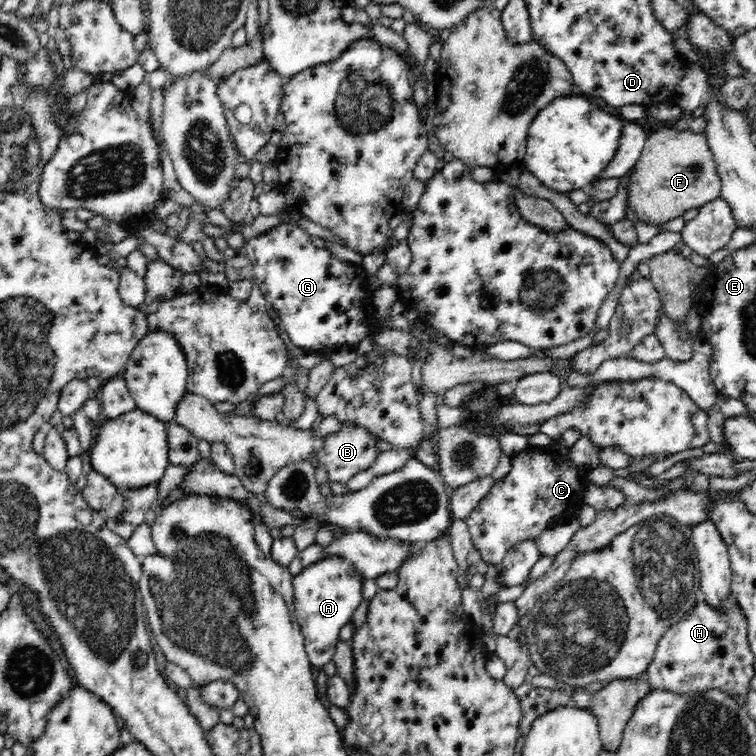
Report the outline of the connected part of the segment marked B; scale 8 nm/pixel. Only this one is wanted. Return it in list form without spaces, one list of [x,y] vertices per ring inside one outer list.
[[[342,422],[343,427],[337,432],[324,436],[324,446],[318,452],[319,463],[326,467],[329,481],[346,483],[358,472],[372,466],[379,455],[376,448],[380,439],[371,432]]]

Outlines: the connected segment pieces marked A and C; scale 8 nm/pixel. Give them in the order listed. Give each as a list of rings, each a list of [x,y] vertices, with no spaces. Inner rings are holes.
[[[330,556],[293,575],[295,614],[301,628],[305,651],[314,666],[322,668],[333,660],[340,628],[352,620],[356,607],[362,602],[363,576],[349,560]]]
[[[527,448],[510,456],[510,473],[502,480],[495,482],[489,493],[473,508],[472,514],[465,520],[468,525],[473,548],[478,550],[484,562],[499,566],[506,552],[524,542],[534,540],[544,532],[562,521],[578,515],[580,506],[584,504],[583,493],[588,486],[587,471],[579,469],[573,461],[566,456],[566,450],[552,448],[541,450]]]

